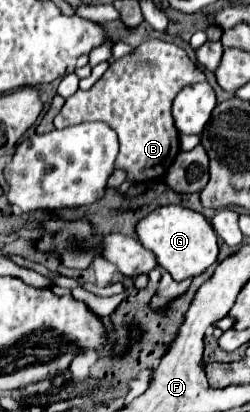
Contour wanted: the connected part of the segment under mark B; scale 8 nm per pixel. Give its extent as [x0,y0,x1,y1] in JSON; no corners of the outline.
[54,39,206,181]

